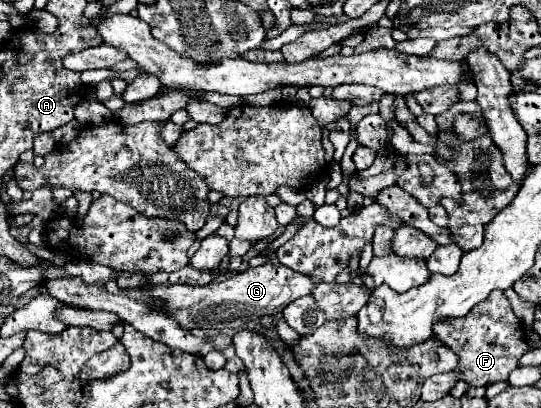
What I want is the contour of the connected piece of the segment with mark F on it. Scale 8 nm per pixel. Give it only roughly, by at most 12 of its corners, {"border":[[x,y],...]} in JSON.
{"border":[[501,290],[433,326],[461,362],[459,380],[507,380],[525,328]]}

